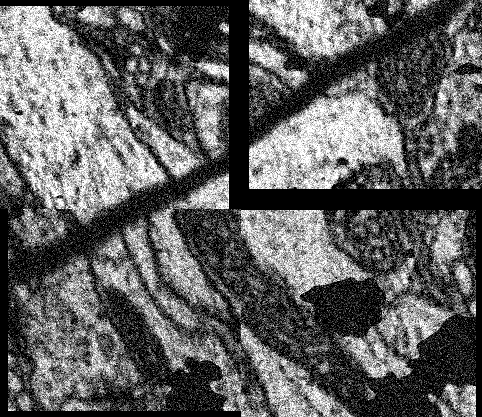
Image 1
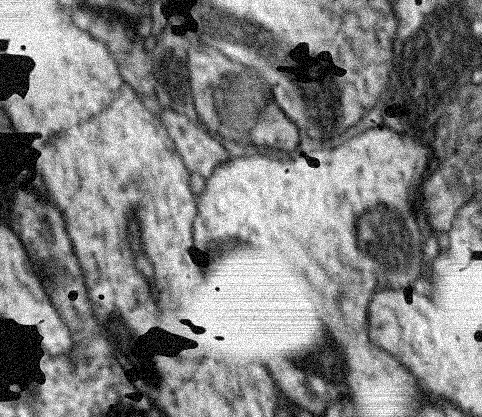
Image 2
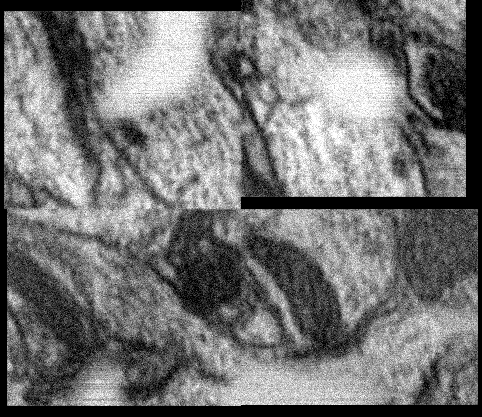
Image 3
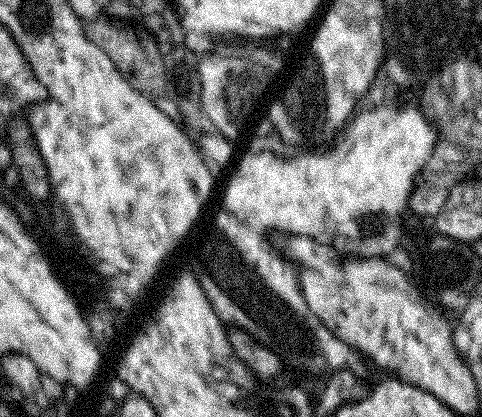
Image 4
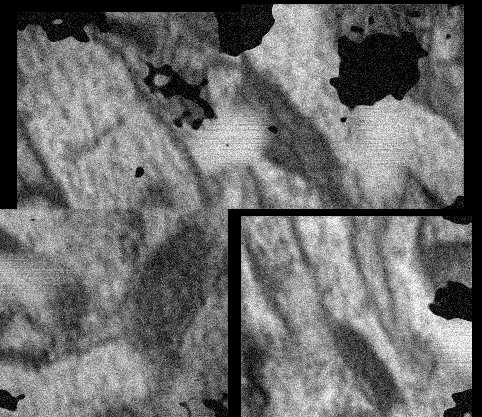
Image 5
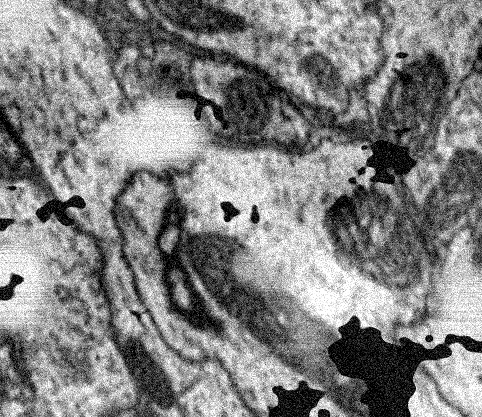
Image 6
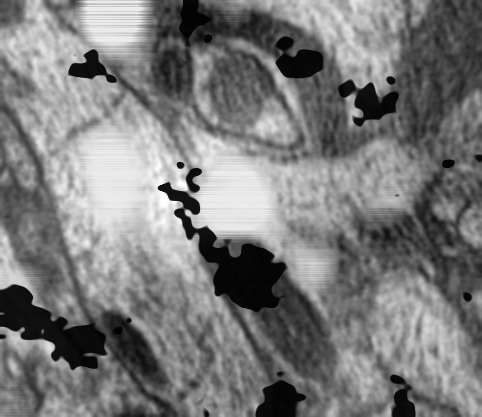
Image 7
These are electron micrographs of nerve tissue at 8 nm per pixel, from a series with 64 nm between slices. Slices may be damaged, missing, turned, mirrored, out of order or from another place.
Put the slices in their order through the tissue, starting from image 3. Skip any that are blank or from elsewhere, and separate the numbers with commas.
3, 4, 7, 2, 5, 1, 6

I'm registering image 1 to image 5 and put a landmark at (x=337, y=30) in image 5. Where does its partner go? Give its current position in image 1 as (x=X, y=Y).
(x=345, y=229)

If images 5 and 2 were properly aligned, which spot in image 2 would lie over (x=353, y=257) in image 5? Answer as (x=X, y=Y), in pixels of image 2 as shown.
(x=123, y=250)

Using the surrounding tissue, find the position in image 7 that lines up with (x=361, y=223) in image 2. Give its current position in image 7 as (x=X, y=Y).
(x=364, y=218)

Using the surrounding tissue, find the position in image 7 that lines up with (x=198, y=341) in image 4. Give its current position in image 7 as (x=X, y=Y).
(x=234, y=359)

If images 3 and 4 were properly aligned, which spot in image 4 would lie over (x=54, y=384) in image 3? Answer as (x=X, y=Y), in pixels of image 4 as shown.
(x=274, y=392)

